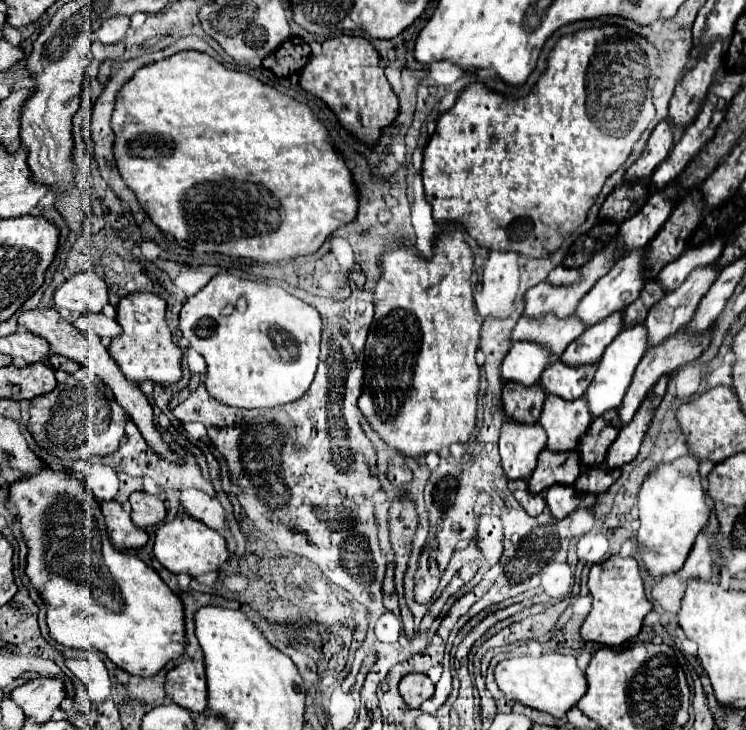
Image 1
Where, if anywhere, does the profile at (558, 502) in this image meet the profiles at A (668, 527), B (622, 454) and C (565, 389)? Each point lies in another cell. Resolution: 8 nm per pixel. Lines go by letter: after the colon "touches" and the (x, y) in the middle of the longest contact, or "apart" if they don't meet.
A: apart
B: apart
C: apart

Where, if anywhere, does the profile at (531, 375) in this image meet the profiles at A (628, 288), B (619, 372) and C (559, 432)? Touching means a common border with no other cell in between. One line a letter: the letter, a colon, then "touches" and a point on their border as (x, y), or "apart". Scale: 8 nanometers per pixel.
A: apart
B: apart
C: apart

